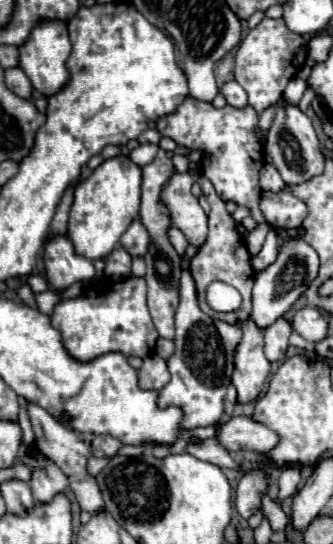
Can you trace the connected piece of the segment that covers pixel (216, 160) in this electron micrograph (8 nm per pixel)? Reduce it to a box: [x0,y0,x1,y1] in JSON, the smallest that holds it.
[156,98,270,254]

